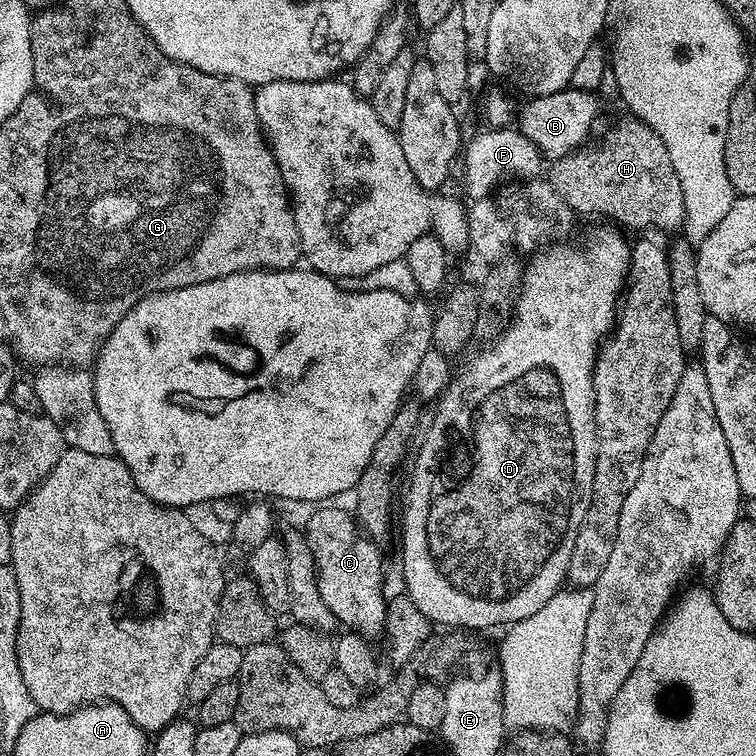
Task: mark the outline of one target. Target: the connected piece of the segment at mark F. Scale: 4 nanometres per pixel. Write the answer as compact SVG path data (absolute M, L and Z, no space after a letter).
M489 127L485 131L478 133L469 144L467 141L466 147L462 152L462 164L464 160L464 188L468 191L467 199L469 201L481 200L482 198L493 195L505 182L534 180L541 175L541 154L534 146L534 142L530 142L530 138L522 135L519 127Z

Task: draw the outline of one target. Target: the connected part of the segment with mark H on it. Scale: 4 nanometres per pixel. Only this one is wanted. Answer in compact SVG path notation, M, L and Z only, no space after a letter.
M635 118L620 120L604 136L604 141L597 148L581 147L563 156L561 160L551 161L546 179L554 186L558 198L573 213L585 212L588 216L609 216L628 228L657 228L660 232L672 232L684 227L684 199L678 174L674 174L674 162L662 146L662 138L650 130L642 121Z

